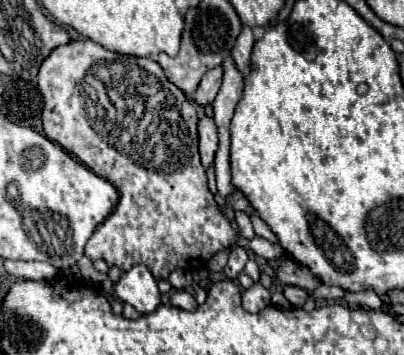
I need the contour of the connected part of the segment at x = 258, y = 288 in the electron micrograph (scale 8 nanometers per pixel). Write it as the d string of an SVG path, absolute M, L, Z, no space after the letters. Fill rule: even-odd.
M253 284L251 288L243 290L243 308L247 312L259 312L271 304L271 294L261 284Z

